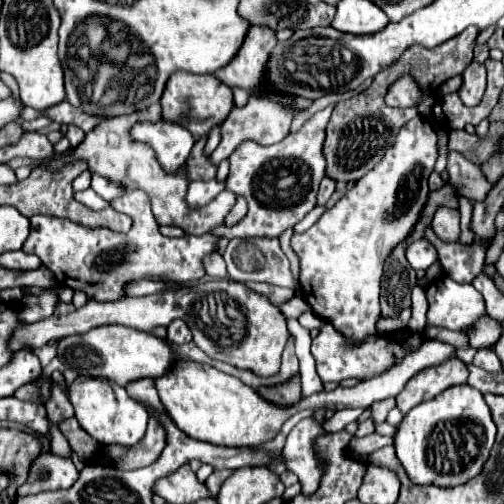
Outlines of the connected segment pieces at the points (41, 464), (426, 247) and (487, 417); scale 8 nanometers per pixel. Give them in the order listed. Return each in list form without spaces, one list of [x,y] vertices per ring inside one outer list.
[[[47,450],[37,454],[31,460],[27,482],[19,486],[17,494],[29,496],[29,494],[39,494],[47,490],[65,490],[75,484],[77,476],[79,472],[71,462],[71,458],[63,458]]]
[[[419,238],[407,246],[407,260],[415,270],[427,270],[437,258],[435,246],[427,238]]]
[[[469,384],[453,386],[437,398],[409,410],[395,434],[397,458],[407,470],[407,476],[415,484],[433,484],[441,488],[461,486],[481,474],[493,442],[495,424],[491,420],[491,410],[485,404],[483,394]]]

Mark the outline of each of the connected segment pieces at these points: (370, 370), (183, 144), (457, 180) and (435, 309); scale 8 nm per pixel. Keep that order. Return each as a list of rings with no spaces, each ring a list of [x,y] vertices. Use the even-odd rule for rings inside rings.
[[[323,324],[319,336],[313,338],[311,354],[317,362],[317,374],[323,382],[341,382],[343,378],[369,380],[403,360],[403,356],[409,352],[409,338],[411,332],[407,328],[401,328],[393,334],[369,334],[369,338],[363,338],[359,344],[355,344],[331,324]]]
[[[163,120],[155,124],[137,124],[133,126],[131,136],[133,140],[145,142],[155,150],[155,158],[161,162],[161,168],[167,174],[177,174],[185,166],[195,144],[195,138],[189,134],[189,130]]]
[[[449,152],[447,172],[449,172],[449,182],[457,188],[457,192],[467,196],[471,202],[483,202],[487,198],[491,184],[481,174],[481,170],[469,164],[469,160],[461,158],[461,154]]]
[[[441,278],[425,288],[425,296],[429,302],[427,326],[463,330],[485,316],[485,300],[471,284]]]

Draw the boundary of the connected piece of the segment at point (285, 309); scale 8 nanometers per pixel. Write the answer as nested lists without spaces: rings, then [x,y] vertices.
[[[297,294],[295,298],[291,298],[291,302],[283,304],[281,306],[281,312],[287,316],[287,318],[299,318],[303,312],[311,310],[311,306],[305,302],[305,298],[301,294]]]

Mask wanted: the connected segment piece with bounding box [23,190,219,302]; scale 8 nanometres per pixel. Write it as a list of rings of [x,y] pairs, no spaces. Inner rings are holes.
[[[143,190],[127,192],[127,214],[133,218],[129,232],[85,228],[77,222],[53,216],[31,216],[31,234],[23,244],[23,252],[39,256],[59,284],[81,290],[89,300],[97,302],[125,298],[127,286],[137,280],[165,278],[167,282],[189,282],[205,276],[203,258],[217,248],[219,236],[211,232],[183,238],[163,236],[151,212],[149,196]]]

